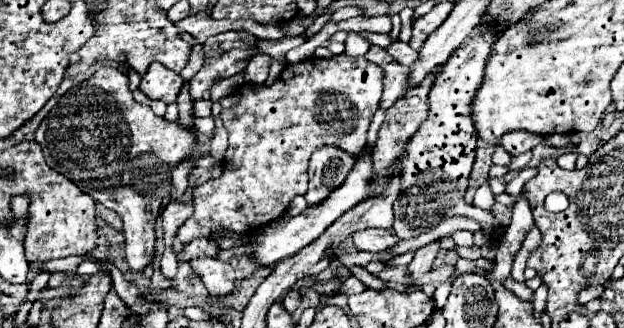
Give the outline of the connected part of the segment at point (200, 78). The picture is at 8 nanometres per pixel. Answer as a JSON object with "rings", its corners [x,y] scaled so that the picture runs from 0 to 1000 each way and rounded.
{"rings":[[[359,98],[330,122],[330,189],[304,244],[304,293],[321,299],[340,256],[343,232],[369,238],[391,220],[401,177],[413,165],[413,116],[397,98]]]}

